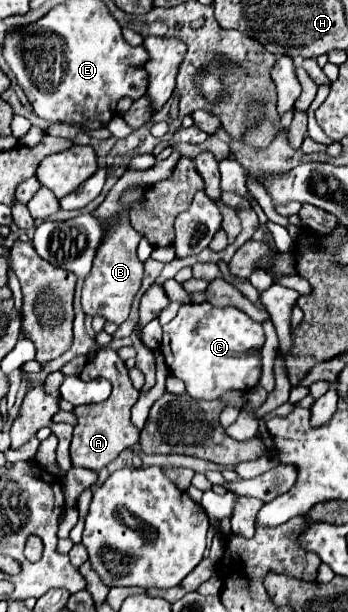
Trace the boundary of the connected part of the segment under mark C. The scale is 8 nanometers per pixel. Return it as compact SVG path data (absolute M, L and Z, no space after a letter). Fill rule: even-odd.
M207 301L203 303L185 303L177 317L163 325L163 341L161 351L169 359L169 369L175 377L179 377L187 393L193 399L217 399L227 389L249 391L259 381L259 359L243 357L247 349L261 347L265 343L261 323L253 321L241 309L235 307L211 307ZM197 325L197 331L193 331Z

